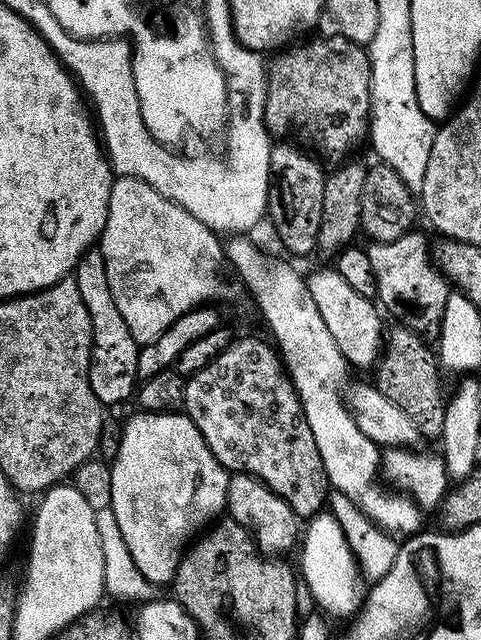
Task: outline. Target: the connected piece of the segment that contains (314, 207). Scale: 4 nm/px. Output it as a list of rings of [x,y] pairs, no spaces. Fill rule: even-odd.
[[[288,141],[273,142],[270,161],[268,162],[268,210],[267,218],[272,218],[272,227],[276,230],[276,235],[280,238],[285,249],[292,255],[308,255],[311,251],[317,250],[318,225],[322,225],[322,191],[326,178],[325,168],[321,160],[315,154],[309,153],[303,146],[295,147]]]

